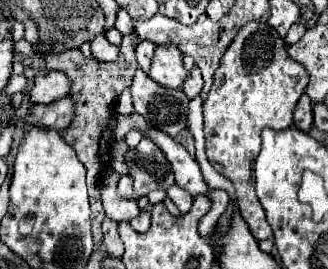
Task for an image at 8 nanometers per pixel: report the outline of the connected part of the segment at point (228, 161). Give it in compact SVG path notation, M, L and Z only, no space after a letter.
M249 22L237 32L223 54L209 96L203 102L207 160L219 174L235 184L237 206L257 240L273 236L259 198L255 196L253 182L253 162L261 148L261 130L285 130L293 124L293 110L307 82L309 76L305 68L287 56L281 36L263 22Z

